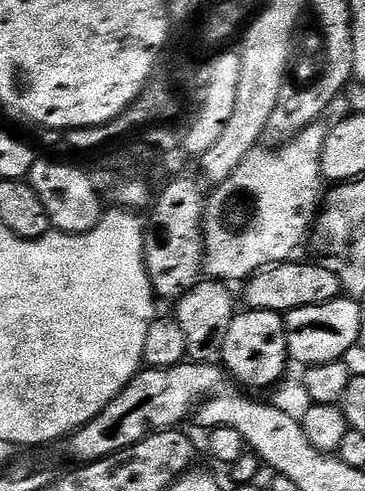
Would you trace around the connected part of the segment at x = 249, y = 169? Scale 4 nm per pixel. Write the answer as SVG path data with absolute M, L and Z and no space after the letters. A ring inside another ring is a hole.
M310 124L284 144L253 148L232 178L217 184L214 193L205 197L202 255L207 277L242 282L262 268L285 264L293 257L306 231L311 231L324 196L320 166L328 131L324 125Z

